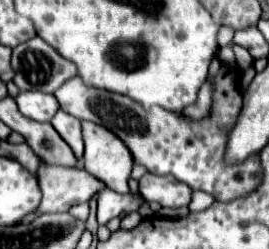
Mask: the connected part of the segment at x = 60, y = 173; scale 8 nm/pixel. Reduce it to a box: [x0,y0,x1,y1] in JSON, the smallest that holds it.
[23,165,105,223]

